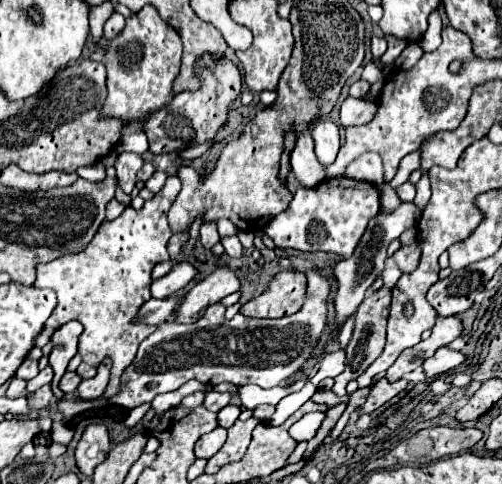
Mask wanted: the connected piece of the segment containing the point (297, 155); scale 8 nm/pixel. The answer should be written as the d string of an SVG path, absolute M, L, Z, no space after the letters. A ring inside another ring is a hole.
M305 131L297 137L295 149L291 151L289 161L291 161L291 169L297 177L297 181L301 185L315 187L317 183L321 183L321 179L325 179L325 167L315 157L313 137L309 131Z

